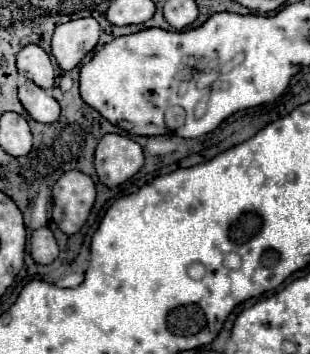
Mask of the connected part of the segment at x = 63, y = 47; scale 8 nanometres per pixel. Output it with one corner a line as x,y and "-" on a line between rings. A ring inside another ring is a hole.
93,17
85,19
73,19
69,23
63,23
55,29
51,51
63,71
75,69
81,59
95,49
99,41
101,27

